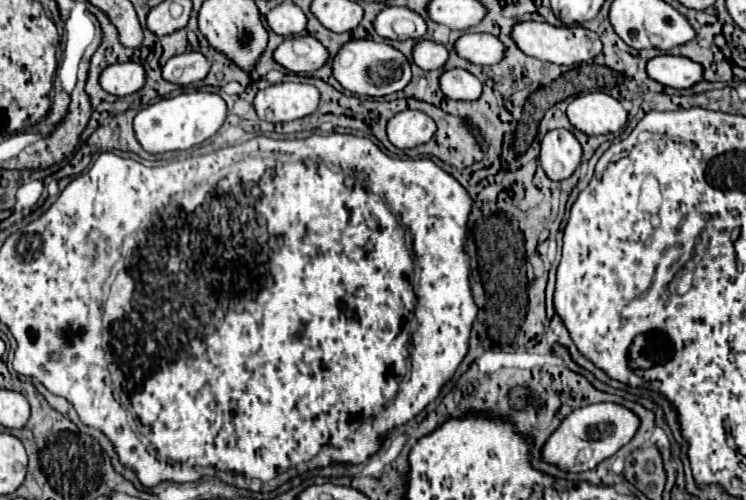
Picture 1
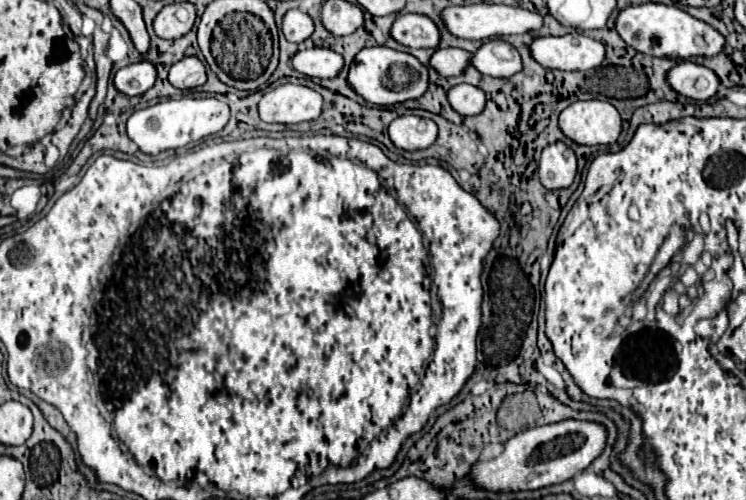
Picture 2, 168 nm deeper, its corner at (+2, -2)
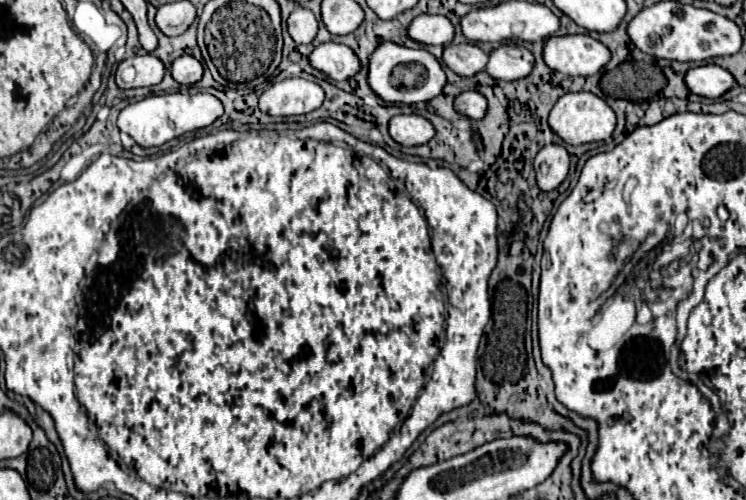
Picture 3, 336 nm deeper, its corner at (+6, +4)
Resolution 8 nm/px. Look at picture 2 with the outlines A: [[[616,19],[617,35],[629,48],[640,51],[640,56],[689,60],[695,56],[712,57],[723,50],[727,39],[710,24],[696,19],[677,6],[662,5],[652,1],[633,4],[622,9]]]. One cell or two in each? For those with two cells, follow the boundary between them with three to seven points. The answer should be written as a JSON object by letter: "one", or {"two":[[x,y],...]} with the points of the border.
{"A":"one"}

